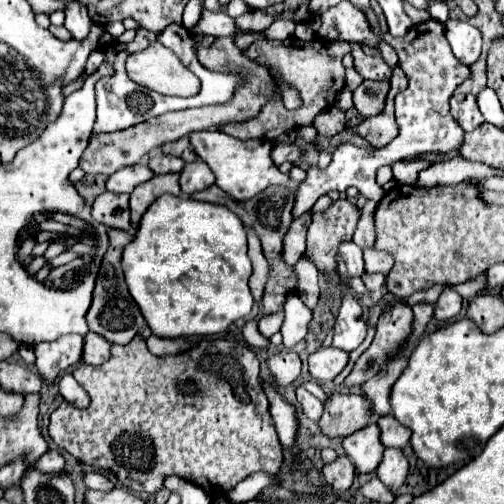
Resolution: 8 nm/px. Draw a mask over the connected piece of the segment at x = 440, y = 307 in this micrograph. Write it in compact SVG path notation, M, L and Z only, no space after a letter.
M445 288L435 302L435 318L437 320L449 320L457 316L461 310L461 296L453 288Z

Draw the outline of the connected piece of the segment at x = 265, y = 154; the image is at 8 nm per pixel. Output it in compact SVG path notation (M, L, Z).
M205 130L205 132L193 132L191 146L195 148L195 154L213 170L215 184L231 194L235 200L243 202L251 196L257 196L261 190L265 190L271 184L285 184L293 188L293 182L287 174L279 172L279 168L271 160L271 148L273 142L269 140L237 140L233 136L227 136L219 130Z

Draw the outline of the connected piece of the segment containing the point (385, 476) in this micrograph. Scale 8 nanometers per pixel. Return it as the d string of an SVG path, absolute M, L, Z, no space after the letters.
M387 448L385 456L377 468L377 476L379 480L389 488L389 490L397 490L401 488L401 484L407 478L407 458L403 456L401 448Z

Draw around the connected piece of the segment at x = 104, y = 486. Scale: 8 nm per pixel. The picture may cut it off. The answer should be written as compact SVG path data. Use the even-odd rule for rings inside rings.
M85 472L83 474L83 482L87 488L93 488L93 490L111 490L115 488L103 474L99 472Z

